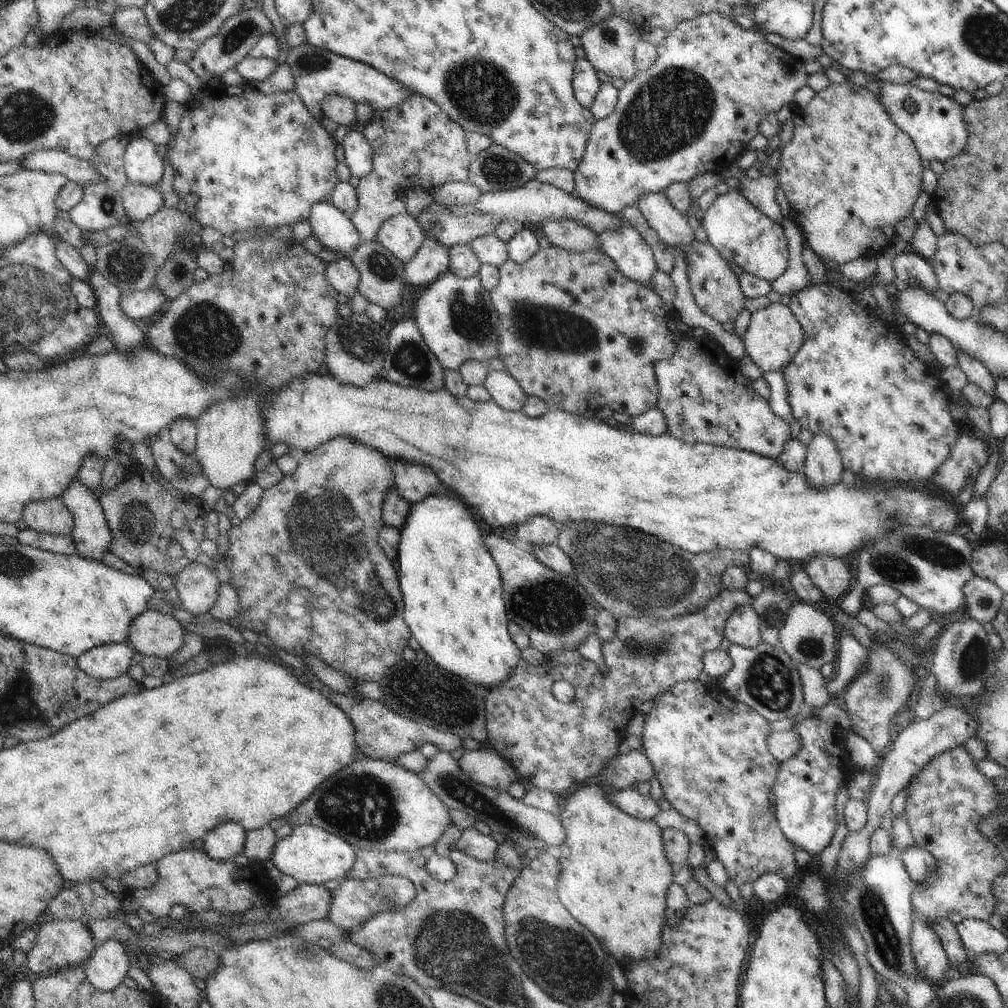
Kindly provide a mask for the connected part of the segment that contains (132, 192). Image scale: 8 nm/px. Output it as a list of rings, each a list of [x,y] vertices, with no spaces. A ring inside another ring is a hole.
[[[129,183],[121,191],[126,220],[130,224],[146,220],[162,207],[163,194],[157,186]]]

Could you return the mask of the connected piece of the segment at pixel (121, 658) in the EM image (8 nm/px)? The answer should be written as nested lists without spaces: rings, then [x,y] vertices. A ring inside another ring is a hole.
[[[128,642],[98,645],[77,658],[80,670],[95,679],[115,679],[134,664],[134,650]]]

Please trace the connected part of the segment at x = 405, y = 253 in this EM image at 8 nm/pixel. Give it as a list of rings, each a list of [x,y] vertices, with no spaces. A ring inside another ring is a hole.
[[[405,212],[386,220],[378,231],[377,240],[406,264],[418,252],[426,238],[425,232],[418,226],[416,216]]]

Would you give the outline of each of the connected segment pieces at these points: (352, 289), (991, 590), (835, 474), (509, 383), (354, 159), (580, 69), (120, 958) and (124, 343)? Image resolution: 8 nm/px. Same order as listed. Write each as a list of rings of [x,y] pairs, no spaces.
[[[340,258],[326,265],[324,278],[339,294],[344,294],[349,299],[356,294],[360,280],[359,270],[350,258]]]
[[[974,575],[964,586],[964,604],[978,622],[991,622],[1003,601],[1003,590],[990,579]]]
[[[825,434],[814,436],[807,448],[803,467],[808,486],[834,486],[840,482],[843,469],[842,457],[834,441]]]
[[[490,370],[483,384],[492,400],[509,411],[520,411],[529,396],[522,390],[520,383],[506,371]]]
[[[357,120],[346,133],[342,145],[339,147],[342,162],[349,166],[351,176],[361,179],[372,170],[373,150],[364,136],[363,131],[357,130]]]
[[[586,58],[578,59],[574,68],[573,91],[576,100],[586,108],[590,108],[603,85],[596,75],[594,65]]]
[[[110,939],[94,949],[84,970],[99,991],[114,990],[126,978],[131,962],[125,946]]]
[[[95,266],[90,268],[88,281],[94,289],[97,298],[97,314],[102,324],[106,324],[118,350],[144,348],[144,333],[134,324],[132,319],[125,316],[120,309],[119,298],[121,290],[114,286],[105,276],[100,274]]]

